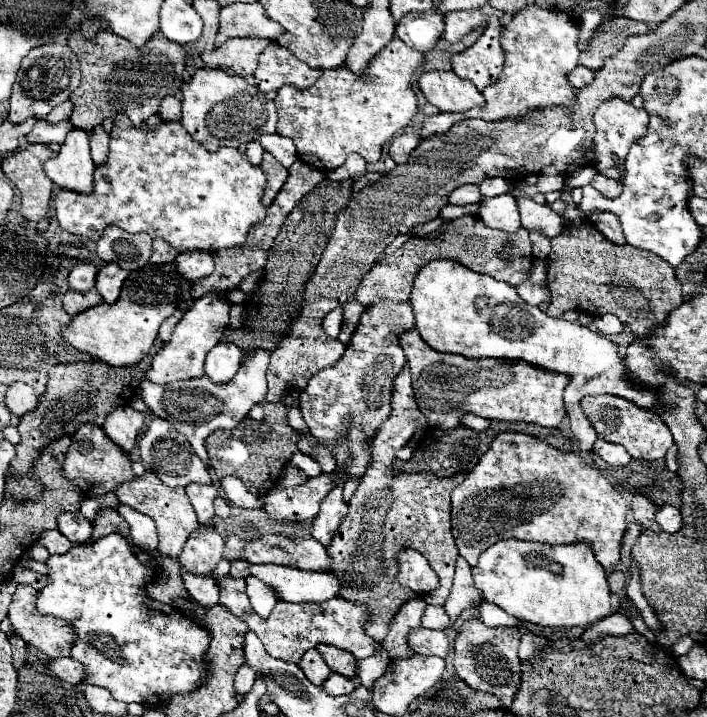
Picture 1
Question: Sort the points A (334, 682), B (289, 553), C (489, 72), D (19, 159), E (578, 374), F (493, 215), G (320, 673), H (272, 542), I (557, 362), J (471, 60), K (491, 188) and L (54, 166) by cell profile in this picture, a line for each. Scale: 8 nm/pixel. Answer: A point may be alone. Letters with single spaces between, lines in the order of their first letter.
A
B H
C J
D
E I
F
G
K
L

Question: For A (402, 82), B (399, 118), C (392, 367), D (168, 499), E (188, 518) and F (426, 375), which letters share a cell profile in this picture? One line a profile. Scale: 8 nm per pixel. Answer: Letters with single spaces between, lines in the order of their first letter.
A B
C
D E
F

